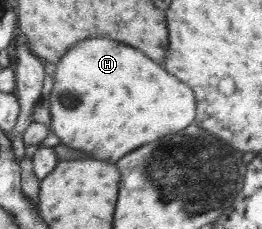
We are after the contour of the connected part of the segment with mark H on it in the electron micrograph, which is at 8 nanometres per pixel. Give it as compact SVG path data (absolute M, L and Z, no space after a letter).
M107 37L79 41L71 53L57 62L53 82L52 91L46 97L50 103L50 131L59 137L62 145L111 163L143 143L189 127L195 117L195 97L187 83L167 73L143 51L119 41L111 41Z

